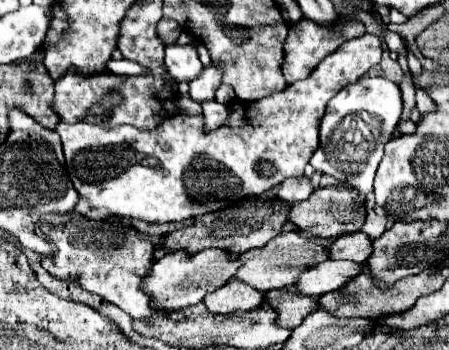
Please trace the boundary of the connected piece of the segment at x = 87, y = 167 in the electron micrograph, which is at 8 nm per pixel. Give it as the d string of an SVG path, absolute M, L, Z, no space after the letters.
M362 35L358 39L350 39L346 43L342 43L342 47L338 47L338 51L334 51L332 55L328 55L314 71L308 79L304 81L296 81L294 85L288 85L284 91L280 93L274 93L274 95L268 95L264 99L260 99L258 103L238 103L234 113L230 115L230 119L216 131L210 131L206 133L202 129L202 117L186 117L186 115L174 115L174 117L166 117L166 121L162 121L158 127L154 129L134 129L130 125L118 125L118 127L102 127L102 125L94 125L94 123L88 123L88 121L78 121L78 123L58 123L56 131L58 135L62 137L62 145L64 145L64 155L66 155L66 169L68 169L68 175L70 175L70 181L74 183L74 189L78 191L78 195L82 199L86 199L90 203L92 209L106 209L110 211L116 219L138 219L138 221L146 221L146 223L174 223L174 221L186 221L186 219L192 219L192 217L198 217L198 215L206 215L206 213L212 213L212 211L220 211L224 209L226 205L230 205L232 201L238 201L238 199L244 199L244 197L252 197L252 195L260 195L276 185L280 185L284 179L288 177L302 177L304 175L304 167L308 165L312 153L318 149L318 123L322 121L322 115L326 113L326 105L328 101L342 89L346 87L348 83L360 79L370 67L378 65L380 63L380 57L382 57L382 43L376 35Z

